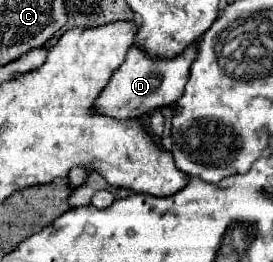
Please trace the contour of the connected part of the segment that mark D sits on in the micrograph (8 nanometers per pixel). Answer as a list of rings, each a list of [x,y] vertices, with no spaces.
[[[191,43],[183,53],[171,59],[151,57],[141,47],[133,45],[127,53],[125,63],[115,71],[109,85],[101,91],[95,109],[101,113],[109,113],[111,117],[125,119],[125,117],[141,117],[147,111],[175,103],[183,95],[189,77],[189,67],[195,61],[195,57],[197,57],[197,43]]]

